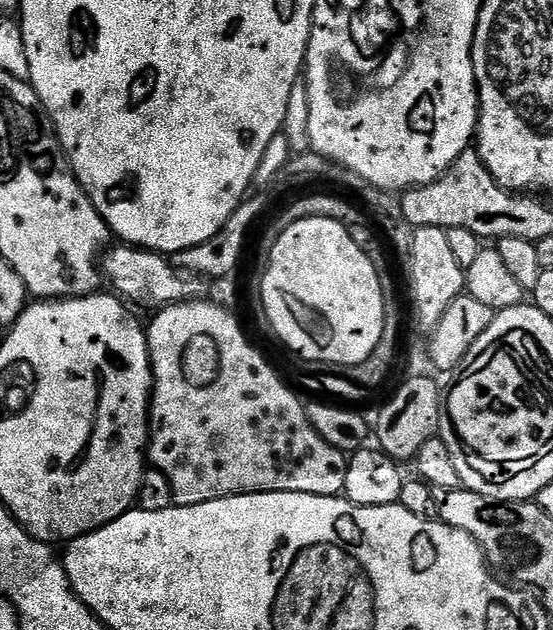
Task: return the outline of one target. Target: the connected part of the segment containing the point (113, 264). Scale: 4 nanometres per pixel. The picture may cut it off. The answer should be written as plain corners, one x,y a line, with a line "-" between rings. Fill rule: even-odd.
113,246
103,256
102,270
107,282
109,284
110,282
112,283
116,289
114,291
117,294
120,294
125,300
130,299
132,302
150,309
149,311
166,308
169,305
178,304
182,301
195,300
203,294
201,292
204,289
203,285
205,285
199,278
185,277
179,273
163,254
154,253
147,249
140,249
137,246

